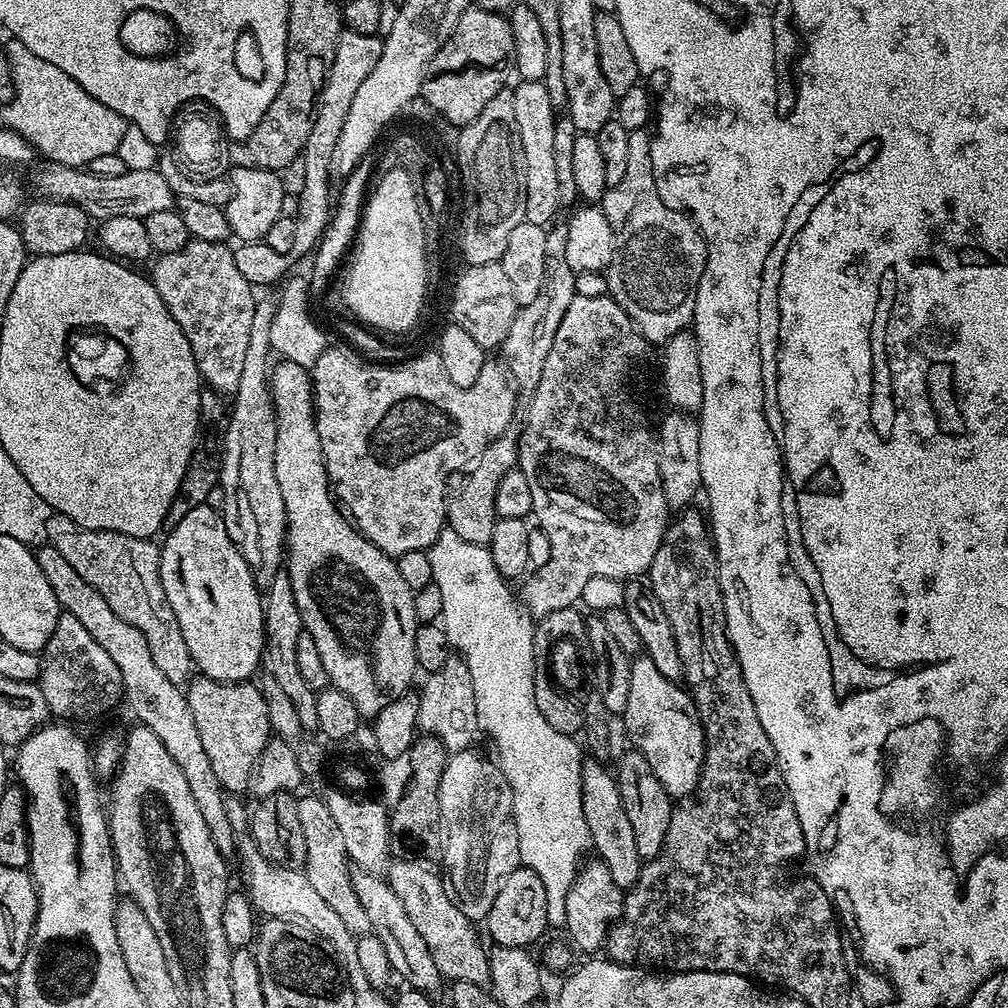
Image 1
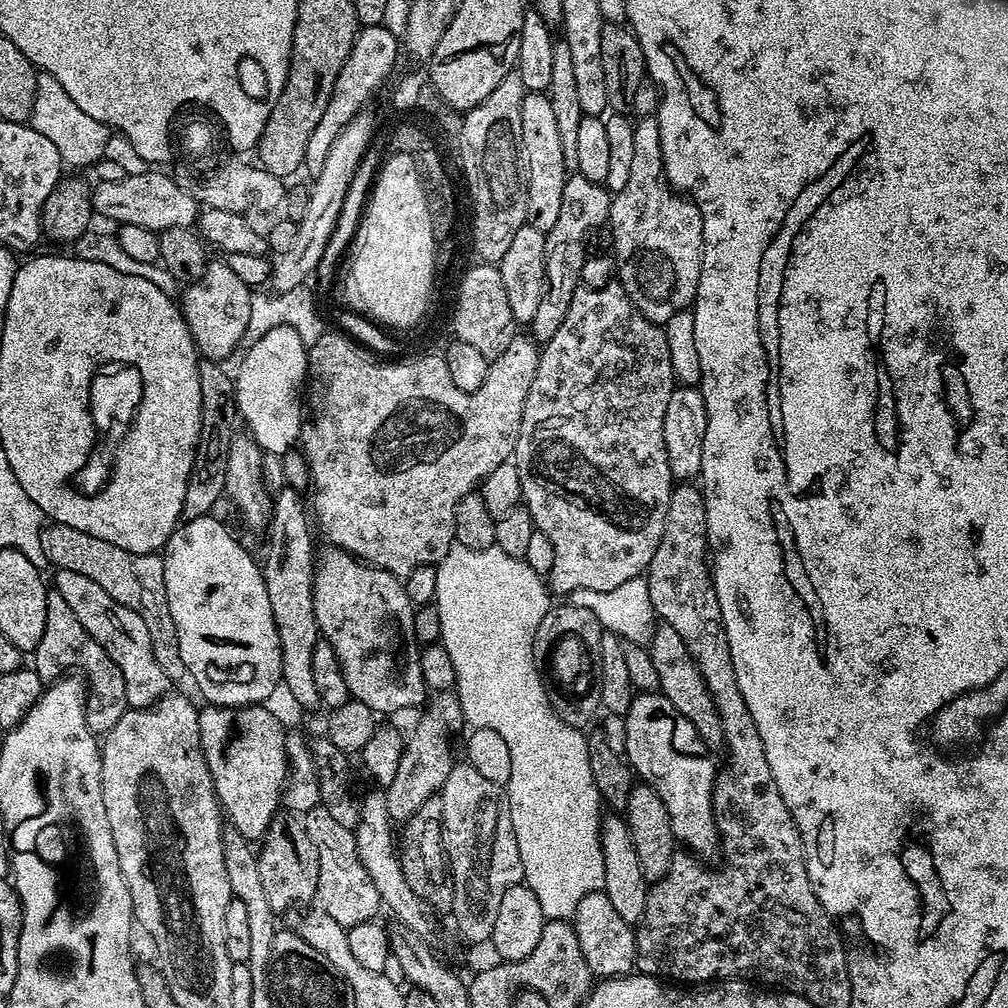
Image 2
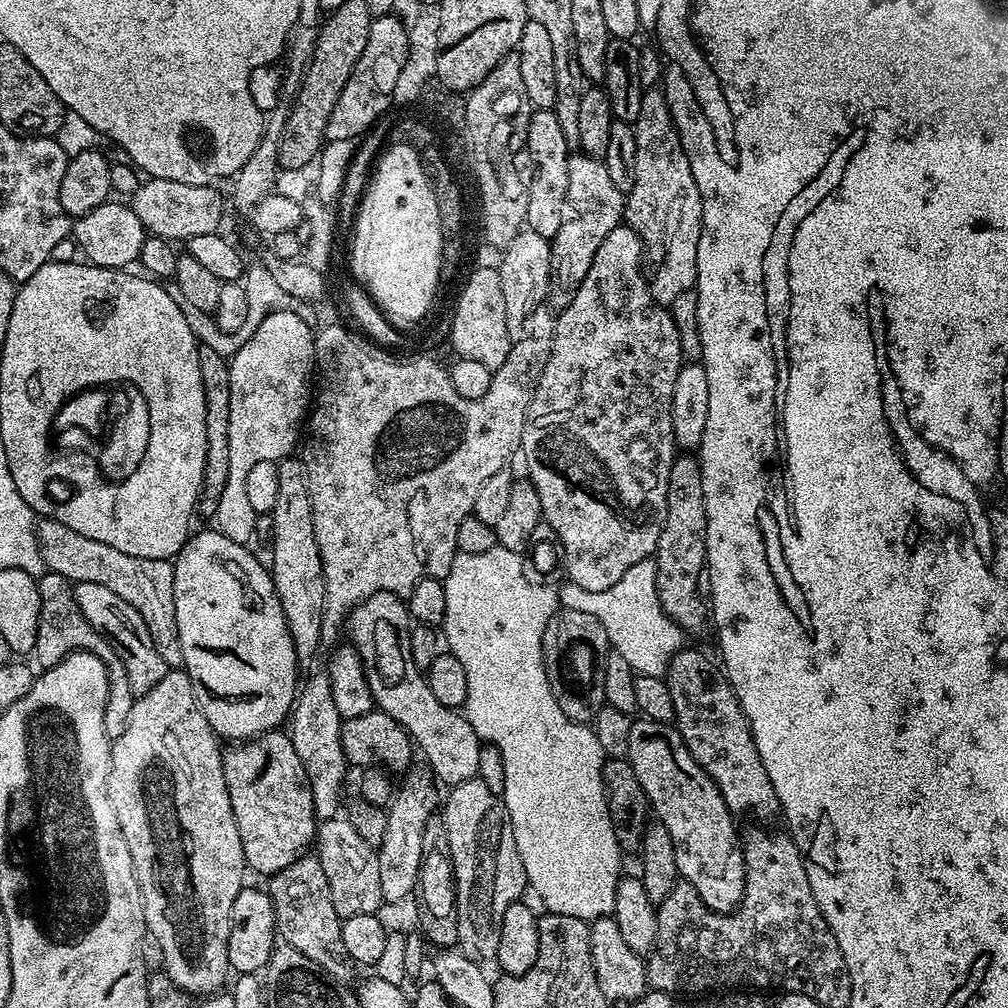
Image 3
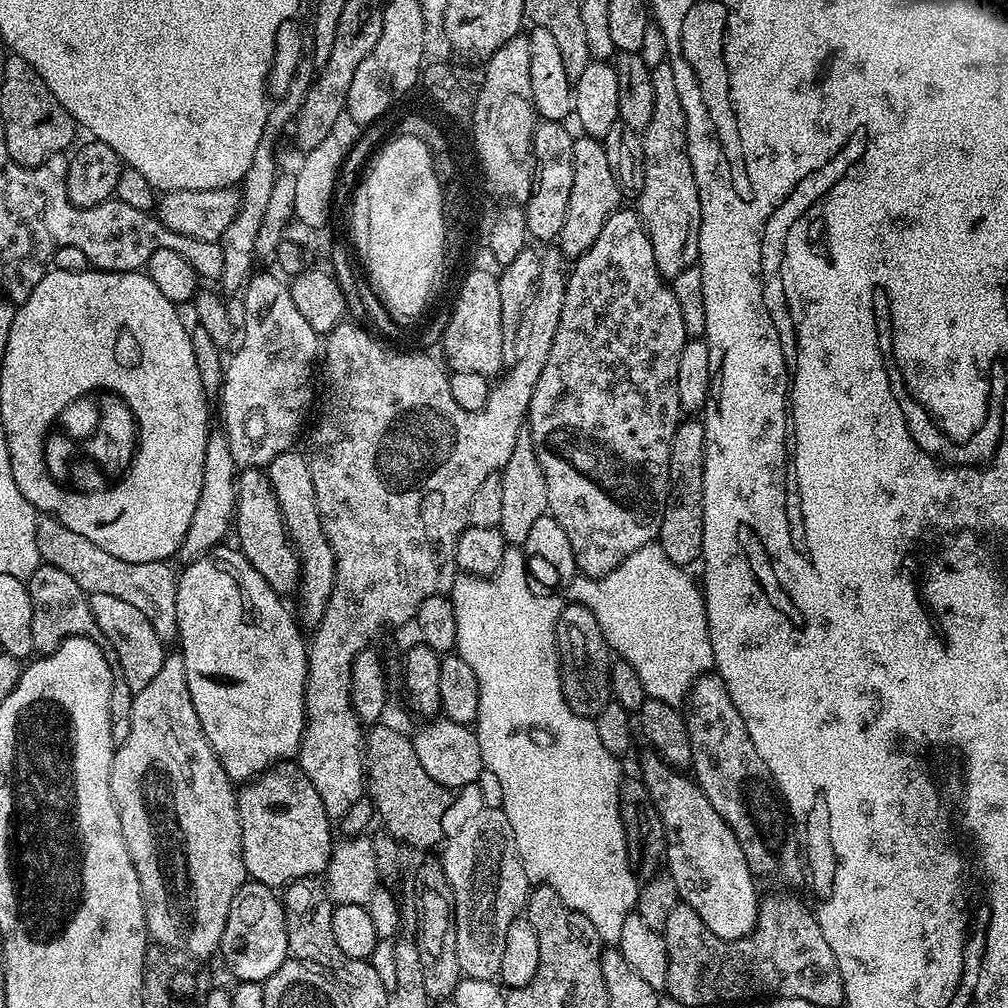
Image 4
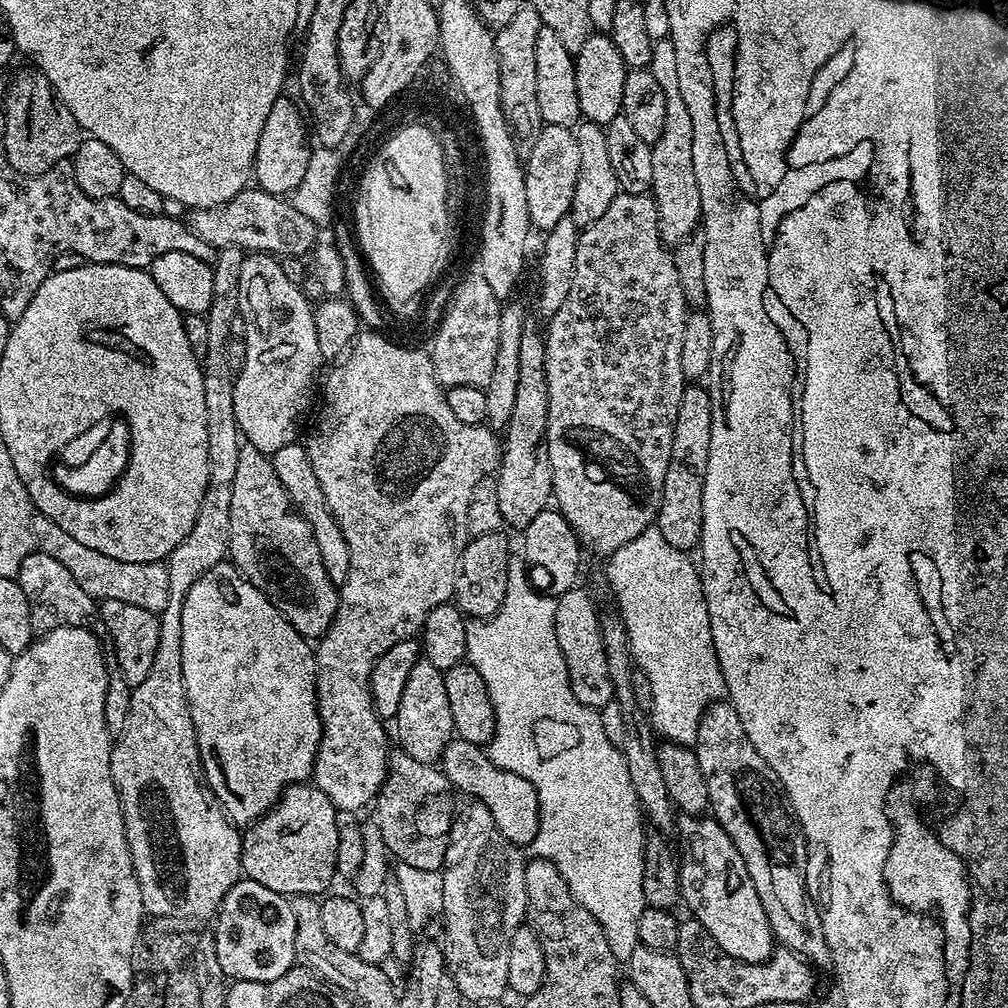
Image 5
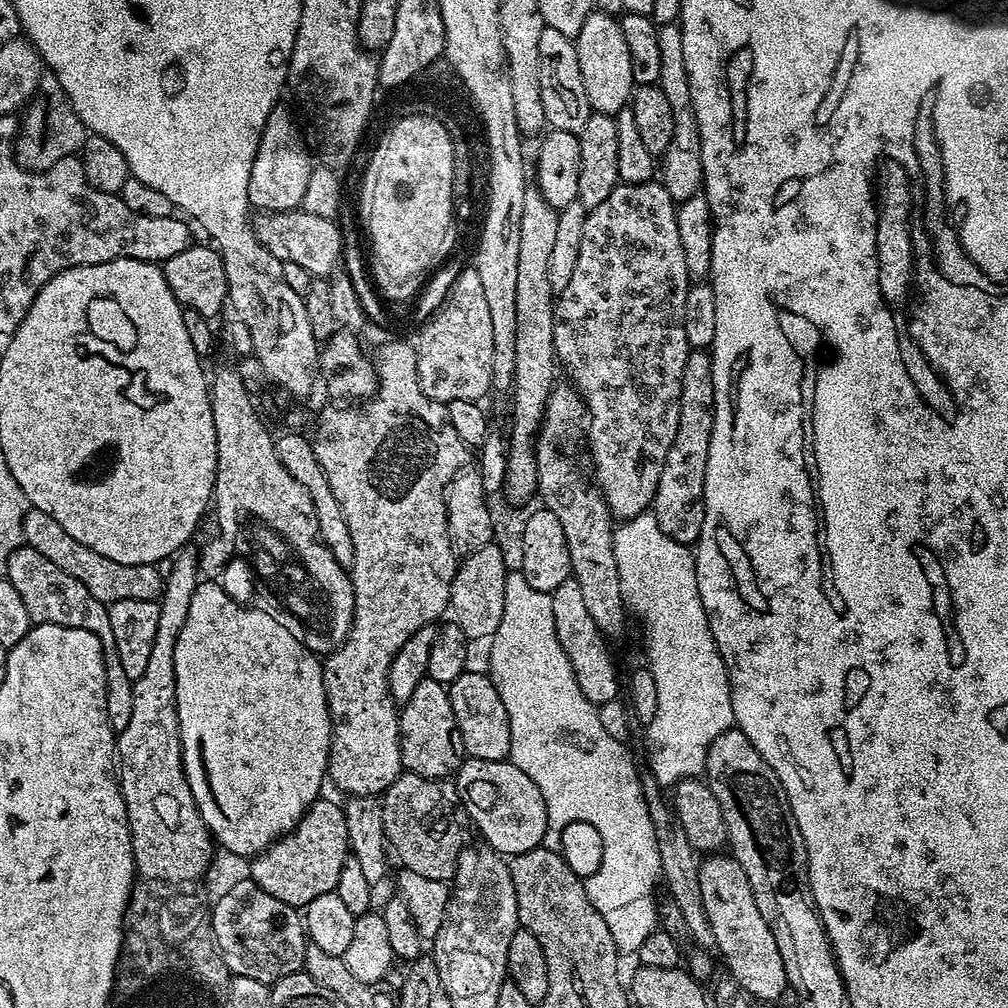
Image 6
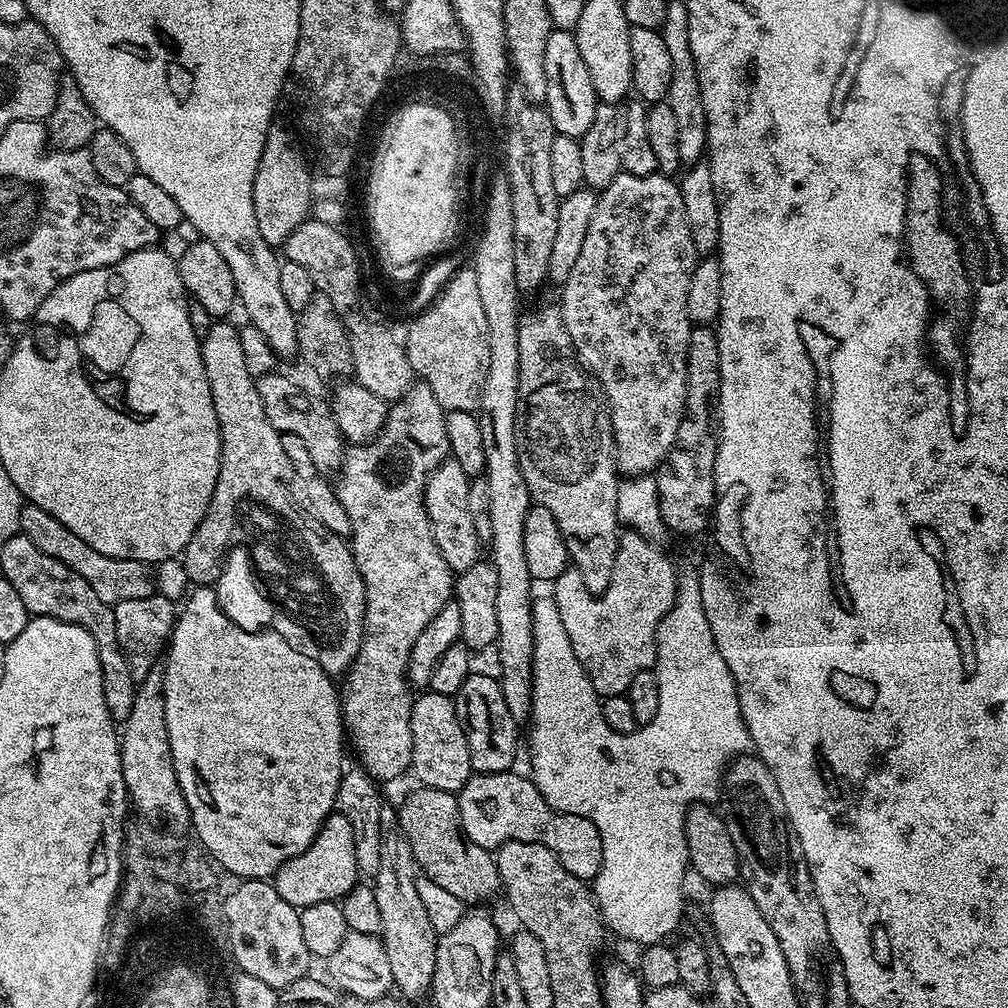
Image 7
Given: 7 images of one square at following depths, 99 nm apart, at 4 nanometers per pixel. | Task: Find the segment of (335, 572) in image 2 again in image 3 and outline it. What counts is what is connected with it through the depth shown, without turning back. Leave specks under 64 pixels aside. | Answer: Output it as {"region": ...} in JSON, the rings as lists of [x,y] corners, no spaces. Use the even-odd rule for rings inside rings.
{"region":[[[379,592],[374,594],[369,600],[363,600],[358,607],[352,609],[348,614],[346,621],[346,632],[350,637],[352,647],[356,648],[360,655],[362,666],[366,670],[366,678],[370,684],[372,698],[375,707],[379,711],[390,714],[408,730],[408,735],[412,737],[417,745],[428,744],[427,763],[434,769],[434,776],[441,785],[451,786],[461,784],[467,780],[473,779],[480,768],[480,748],[482,741],[470,726],[467,716],[463,711],[447,708],[430,694],[430,686],[425,673],[418,666],[414,666],[414,658],[410,658],[410,617],[405,601],[392,592]]]}

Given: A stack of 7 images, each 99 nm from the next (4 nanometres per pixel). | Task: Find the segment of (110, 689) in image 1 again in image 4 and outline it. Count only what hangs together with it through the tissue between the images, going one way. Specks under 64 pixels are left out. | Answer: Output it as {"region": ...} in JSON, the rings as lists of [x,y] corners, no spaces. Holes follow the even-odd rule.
{"region":[[[43,562],[34,570],[34,574],[28,577],[26,583],[30,594],[30,602],[32,603],[30,635],[34,638],[33,653],[47,654],[52,652],[61,642],[70,639],[71,636],[81,636],[90,642],[94,642],[98,646],[98,650],[102,650],[102,658],[106,658],[106,662],[112,671],[112,742],[113,745],[126,742],[126,737],[130,735],[130,718],[132,717],[134,693],[126,682],[126,674],[122,674],[122,661],[118,659],[118,650],[114,650],[110,638],[106,638],[106,634],[102,634],[102,630],[98,630],[98,622],[94,622],[94,614],[90,614],[89,593],[84,592],[82,586],[78,586],[78,582],[74,582],[74,578],[70,578],[70,574],[58,570],[58,566],[50,566]]]}

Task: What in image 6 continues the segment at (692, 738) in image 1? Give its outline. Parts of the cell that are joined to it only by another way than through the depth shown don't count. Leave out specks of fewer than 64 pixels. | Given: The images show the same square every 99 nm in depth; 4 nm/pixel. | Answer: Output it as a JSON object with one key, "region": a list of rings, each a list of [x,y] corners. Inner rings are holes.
{"region":[[[712,854],[700,860],[698,886],[702,886],[702,906],[706,910],[706,918],[710,922],[710,930],[714,930],[716,939],[715,951],[721,952],[728,959],[728,968],[738,981],[739,987],[749,997],[757,996],[760,1000],[776,1000],[789,987],[788,975],[782,962],[782,954],[778,954],[778,942],[774,942],[774,934],[770,934],[770,926],[766,926],[766,918],[758,914],[758,902],[754,902],[754,894],[750,890],[750,882],[738,866],[731,854]]]}

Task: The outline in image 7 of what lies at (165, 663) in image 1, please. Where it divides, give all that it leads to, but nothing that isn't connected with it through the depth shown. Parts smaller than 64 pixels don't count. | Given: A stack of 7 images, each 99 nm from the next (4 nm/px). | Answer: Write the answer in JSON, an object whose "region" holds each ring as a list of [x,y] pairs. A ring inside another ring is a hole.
{"region":[[[25,503],[21,507],[20,532],[26,538],[30,538],[30,542],[34,542],[38,550],[42,550],[42,554],[50,554],[50,558],[58,558],[58,562],[70,566],[74,574],[86,578],[86,583],[94,589],[94,594],[98,594],[98,598],[102,598],[102,602],[115,606],[118,602],[130,602],[134,598],[150,598],[157,595],[156,573],[153,565],[143,564],[140,560],[123,560],[98,554],[94,546],[82,542],[78,534],[66,530],[66,526],[58,522],[58,518],[50,518],[50,514],[46,514],[46,510],[38,506]]]}

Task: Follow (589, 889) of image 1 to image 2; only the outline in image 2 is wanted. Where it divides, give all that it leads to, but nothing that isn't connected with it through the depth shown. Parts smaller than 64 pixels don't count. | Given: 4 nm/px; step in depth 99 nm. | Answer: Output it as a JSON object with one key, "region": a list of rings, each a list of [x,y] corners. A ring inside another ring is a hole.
{"region":[[[604,891],[591,892],[578,902],[574,914],[570,917],[574,934],[578,934],[578,946],[582,946],[582,958],[586,958],[586,966],[592,971],[593,977],[611,978],[614,976],[627,976],[636,966],[636,933],[633,925],[627,924],[614,910],[610,898]]]}

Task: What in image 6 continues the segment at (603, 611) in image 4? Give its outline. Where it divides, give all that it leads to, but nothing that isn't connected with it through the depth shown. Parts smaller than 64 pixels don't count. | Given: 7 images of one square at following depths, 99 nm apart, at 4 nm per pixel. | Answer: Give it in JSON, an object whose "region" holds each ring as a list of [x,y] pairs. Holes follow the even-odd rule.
{"region":[[[651,510],[638,514],[629,520],[617,523],[612,534],[612,541],[614,542],[614,562],[618,562],[618,578],[622,586],[624,602],[630,609],[631,615],[633,612],[644,623],[644,648],[648,651],[646,667],[654,674],[654,682],[658,686],[658,714],[654,714],[654,722],[646,725],[646,732],[648,732],[648,756],[652,759],[653,768],[651,768],[651,771],[661,785],[667,786],[668,784],[668,786],[672,786],[678,780],[699,777],[704,770],[704,763],[706,762],[706,754],[708,753],[710,742],[714,742],[714,738],[718,738],[718,734],[722,734],[727,728],[733,727],[734,706],[732,705],[732,691],[730,690],[728,671],[718,654],[718,646],[714,642],[714,634],[710,634],[706,610],[702,606],[702,598],[698,594],[696,557],[693,549],[682,542],[674,542],[674,538],[662,534],[662,530],[658,526],[658,518]]]}

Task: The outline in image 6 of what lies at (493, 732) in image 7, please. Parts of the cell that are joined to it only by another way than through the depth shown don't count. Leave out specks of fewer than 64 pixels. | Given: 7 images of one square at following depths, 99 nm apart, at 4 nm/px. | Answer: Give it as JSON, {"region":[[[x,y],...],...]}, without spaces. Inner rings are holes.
{"region":[[[464,671],[454,682],[447,685],[450,706],[454,706],[454,718],[458,718],[458,730],[462,734],[462,746],[465,753],[474,760],[508,760],[510,750],[510,718],[506,718],[506,706],[502,706],[502,698],[494,686],[491,675],[483,671]]]}

